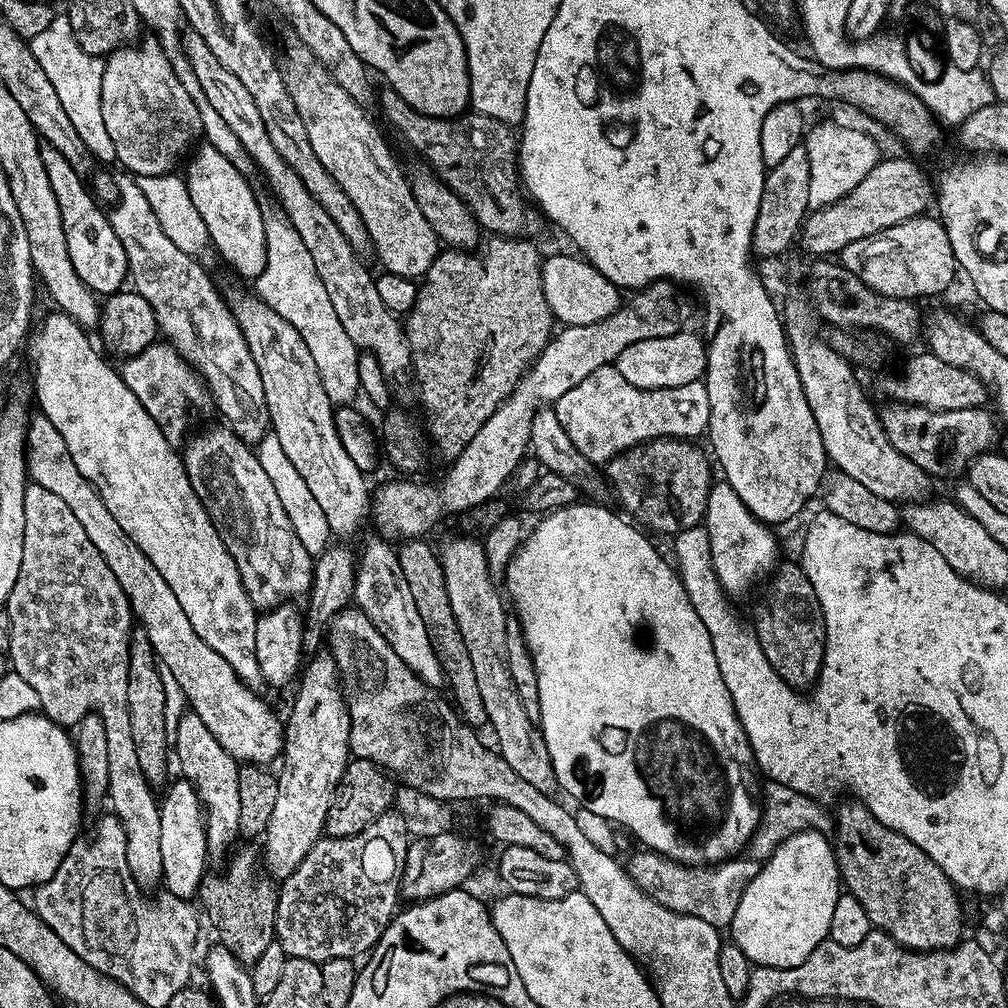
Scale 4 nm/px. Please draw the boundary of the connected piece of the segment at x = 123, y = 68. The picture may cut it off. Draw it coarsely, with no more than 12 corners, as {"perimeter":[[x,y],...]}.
{"perimeter":[[159,39],[107,57],[115,161],[169,175],[204,127]]}

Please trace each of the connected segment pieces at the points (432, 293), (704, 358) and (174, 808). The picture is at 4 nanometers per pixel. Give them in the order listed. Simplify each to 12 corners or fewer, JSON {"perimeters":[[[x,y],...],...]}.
{"perimeters":[[[444,250],[404,332],[448,462],[554,335],[542,252]],[[690,330],[627,346],[614,366],[630,386],[686,386],[708,370]],[[185,780],[160,802],[163,887],[193,899],[208,866],[203,808]]]}

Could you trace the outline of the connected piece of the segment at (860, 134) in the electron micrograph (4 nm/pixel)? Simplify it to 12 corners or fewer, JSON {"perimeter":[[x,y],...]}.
{"perimeter":[[816,124],[809,209],[850,194],[880,163],[860,128]]}

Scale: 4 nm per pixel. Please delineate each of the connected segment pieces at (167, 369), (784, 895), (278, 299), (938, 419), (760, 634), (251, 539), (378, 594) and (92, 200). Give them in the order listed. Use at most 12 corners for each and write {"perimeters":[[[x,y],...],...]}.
{"perimeters":[[[167,342],[119,365],[120,377],[174,446],[210,396]],[[793,834],[742,894],[730,940],[753,966],[802,966],[829,939],[833,841]],[[265,215],[253,293],[290,322],[334,406],[359,395],[360,350],[310,250]],[[888,402],[896,450],[932,478],[989,451],[998,420],[983,407],[933,412]],[[799,563],[759,589],[754,635],[791,688],[819,681],[826,626]],[[231,428],[189,435],[190,486],[253,608],[311,592],[259,455]],[[397,549],[359,553],[354,604],[394,654],[445,687]],[[54,146],[42,166],[74,274],[97,297],[129,279],[126,250],[85,177]]]}

